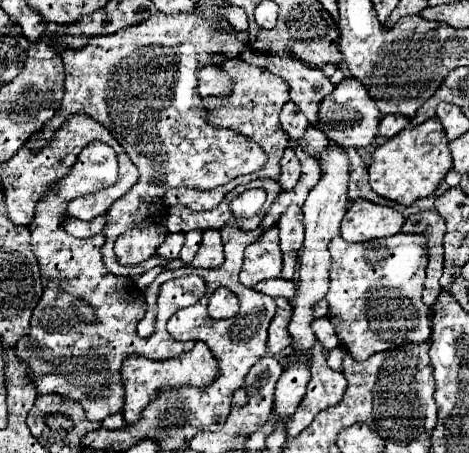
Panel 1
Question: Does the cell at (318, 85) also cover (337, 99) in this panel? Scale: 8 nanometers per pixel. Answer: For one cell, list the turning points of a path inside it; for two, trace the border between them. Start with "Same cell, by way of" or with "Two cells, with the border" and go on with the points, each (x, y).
Two cells, with the border (317, 125), (322, 100), (325, 100), (325, 97), (335, 87)

